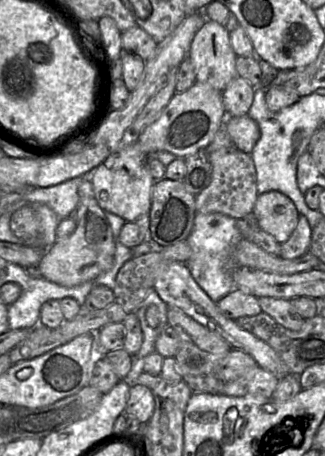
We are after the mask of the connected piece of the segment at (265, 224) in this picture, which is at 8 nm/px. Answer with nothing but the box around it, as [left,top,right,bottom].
[252,190,300,244]

